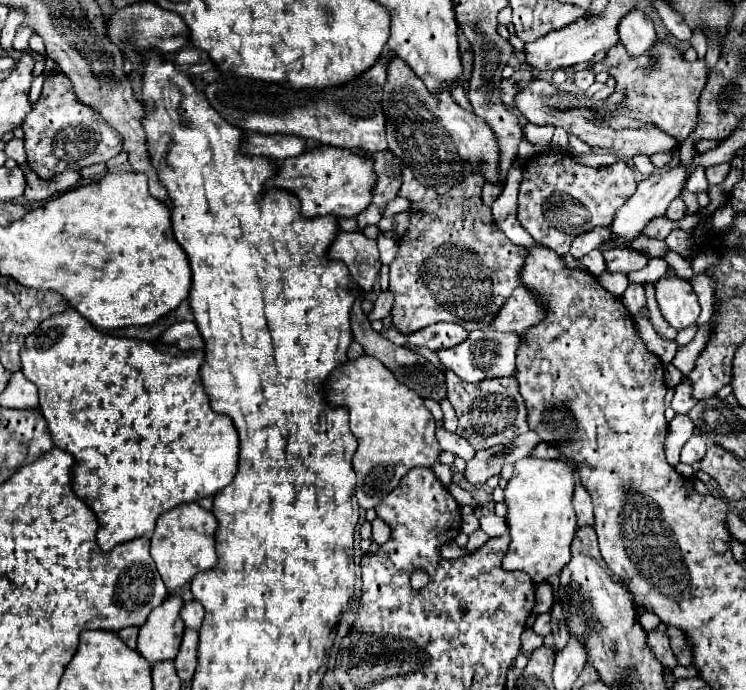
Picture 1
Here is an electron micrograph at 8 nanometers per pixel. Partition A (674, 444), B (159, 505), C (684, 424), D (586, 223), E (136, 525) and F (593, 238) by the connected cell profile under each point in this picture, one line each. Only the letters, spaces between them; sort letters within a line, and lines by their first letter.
A C
B E
D
F

